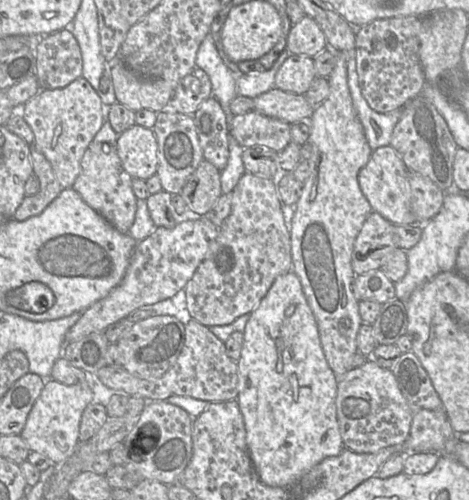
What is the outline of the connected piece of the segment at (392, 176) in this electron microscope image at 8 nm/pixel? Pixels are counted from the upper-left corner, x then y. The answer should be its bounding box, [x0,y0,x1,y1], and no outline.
[358,145,418,225]

